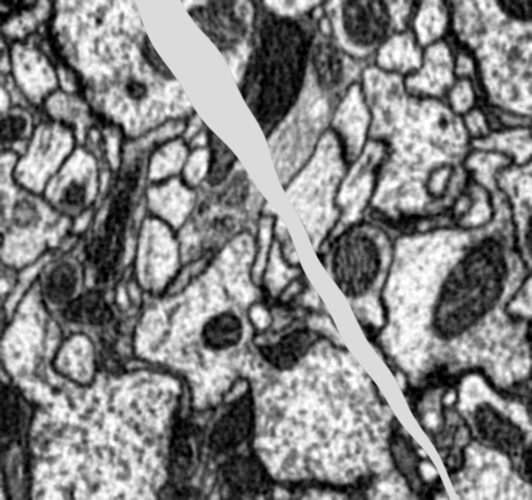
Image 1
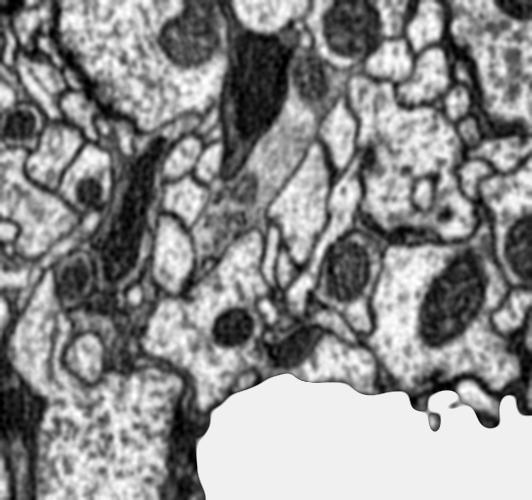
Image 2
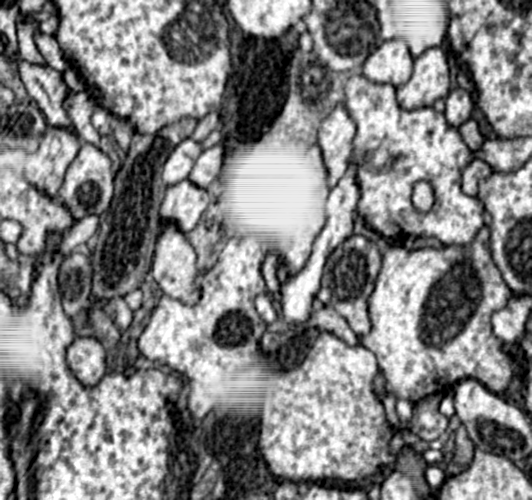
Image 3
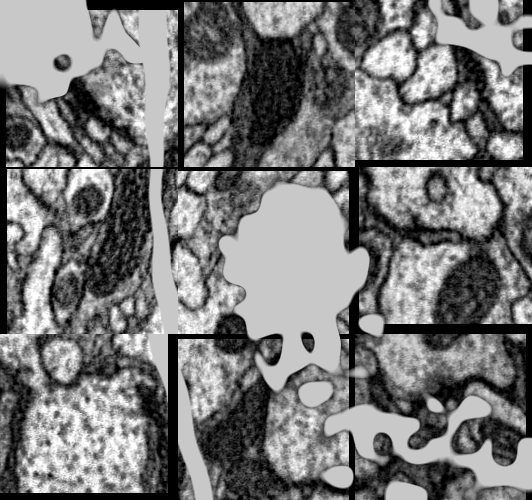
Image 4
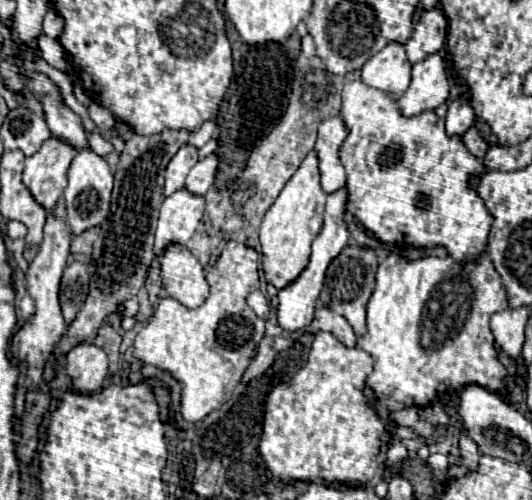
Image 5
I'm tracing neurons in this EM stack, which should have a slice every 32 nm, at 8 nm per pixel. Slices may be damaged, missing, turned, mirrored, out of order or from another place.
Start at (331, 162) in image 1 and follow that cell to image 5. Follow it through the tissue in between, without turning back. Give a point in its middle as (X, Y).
(291, 226)

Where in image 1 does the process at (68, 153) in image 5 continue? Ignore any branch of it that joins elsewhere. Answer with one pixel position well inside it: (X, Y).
(51, 144)

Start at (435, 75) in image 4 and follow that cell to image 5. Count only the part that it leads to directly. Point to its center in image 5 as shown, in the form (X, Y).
(429, 90)

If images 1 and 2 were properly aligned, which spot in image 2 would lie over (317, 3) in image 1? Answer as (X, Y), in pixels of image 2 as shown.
(296, 15)

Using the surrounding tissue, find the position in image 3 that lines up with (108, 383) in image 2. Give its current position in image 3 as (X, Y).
(108, 383)

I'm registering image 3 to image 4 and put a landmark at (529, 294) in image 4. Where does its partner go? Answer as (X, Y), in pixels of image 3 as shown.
(509, 307)

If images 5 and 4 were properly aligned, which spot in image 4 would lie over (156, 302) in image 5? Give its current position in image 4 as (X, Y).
(151, 305)

